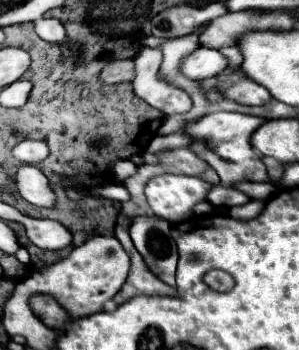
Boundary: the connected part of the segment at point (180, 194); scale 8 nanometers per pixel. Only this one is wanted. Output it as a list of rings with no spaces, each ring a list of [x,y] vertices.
[[[158,175],[148,181],[148,185],[144,187],[144,193],[150,209],[158,217],[164,217],[166,221],[184,221],[186,211],[190,211],[196,203],[196,189],[212,189],[212,183],[190,175]]]

